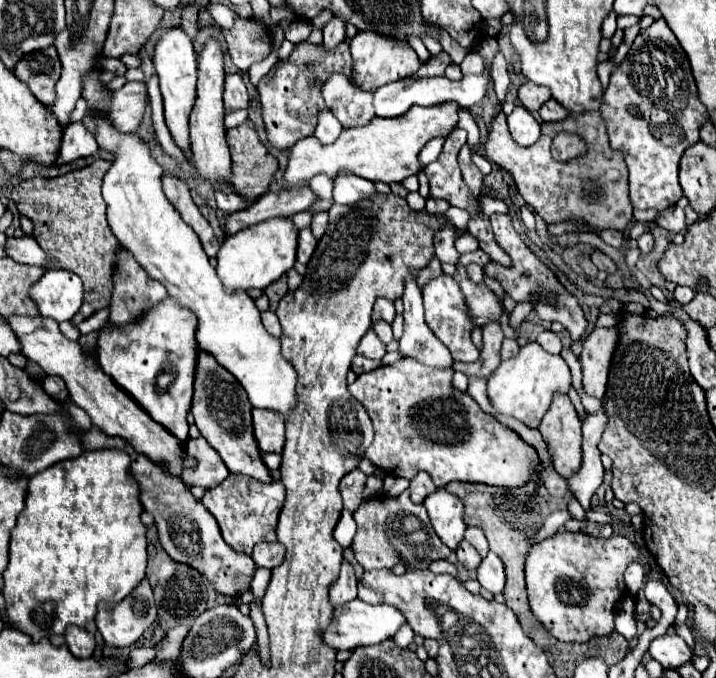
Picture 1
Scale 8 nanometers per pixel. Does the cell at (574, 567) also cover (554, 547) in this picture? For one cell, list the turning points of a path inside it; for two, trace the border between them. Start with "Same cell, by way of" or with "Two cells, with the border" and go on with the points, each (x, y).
Same cell, by way of (557, 561)

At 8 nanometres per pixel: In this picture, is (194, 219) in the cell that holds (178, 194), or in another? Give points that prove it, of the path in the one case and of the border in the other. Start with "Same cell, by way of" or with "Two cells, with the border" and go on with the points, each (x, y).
Same cell, by way of (183, 207)

